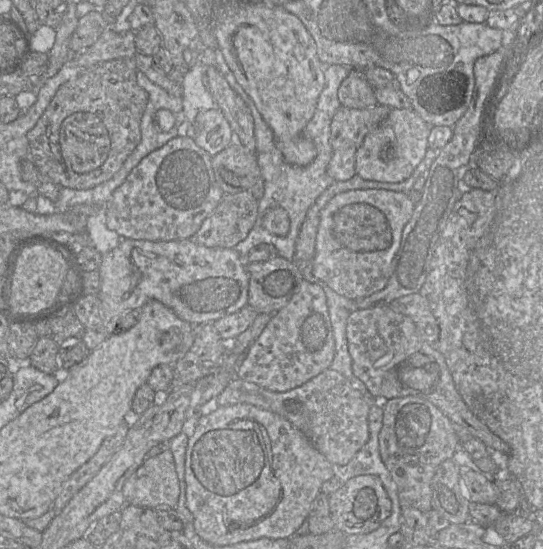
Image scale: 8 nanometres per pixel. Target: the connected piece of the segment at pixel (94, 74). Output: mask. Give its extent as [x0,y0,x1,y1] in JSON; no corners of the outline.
[28,58,148,189]

